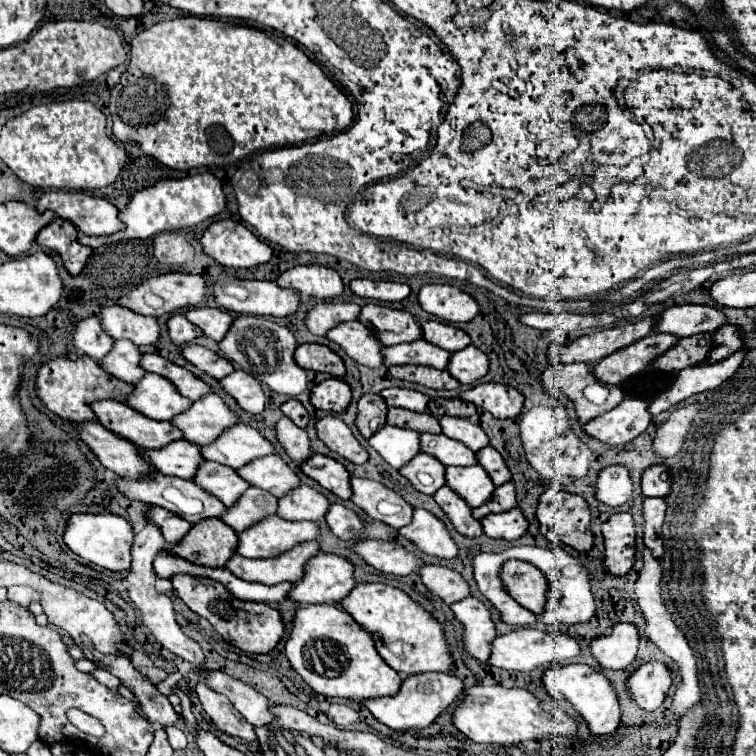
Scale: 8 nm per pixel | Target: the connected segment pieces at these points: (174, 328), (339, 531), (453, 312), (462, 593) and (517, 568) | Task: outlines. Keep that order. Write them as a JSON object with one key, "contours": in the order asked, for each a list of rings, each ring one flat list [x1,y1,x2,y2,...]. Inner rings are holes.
{"contours":[[[177,313,167,321,167,331,169,331,169,339,175,345,183,345,183,343,191,343,195,337,201,335,199,327,193,327,193,323,189,323,185,319,185,315]],[[329,505,325,513,325,523,343,541,355,541,363,529,359,517,343,505]],[[423,285,419,305,427,313,451,323,467,323,479,313,475,299,451,285]],[[425,565,419,571,423,585,441,601,445,603,455,603,461,601,469,595,469,585,465,583,465,579,449,569,449,567,441,567,441,565]],[[505,561,499,573,503,589,525,609,539,615,545,609,545,595,549,593,549,579,537,567,521,561]]]}

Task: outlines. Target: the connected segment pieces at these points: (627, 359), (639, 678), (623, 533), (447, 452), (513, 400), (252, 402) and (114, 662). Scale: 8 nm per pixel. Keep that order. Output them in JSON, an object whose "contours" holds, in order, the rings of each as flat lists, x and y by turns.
{"contours":[[[651,333,639,343,633,343,621,351,615,351,613,355,601,359,593,367,593,375,603,385,619,385,625,379,639,375,645,367,649,367,665,349,677,343,677,337,673,335,661,335]],[[661,661,639,665,625,681,629,697,643,711,655,711,671,689,671,671]],[[625,511,615,513,601,525,601,533,605,539,605,561,603,569,613,575,621,577,629,573,635,563,635,523,633,517]],[[421,433,421,451,435,457,443,465,473,465,477,463,475,453,469,451,463,443,457,443,455,439,449,439,445,435,431,435]],[[499,383,475,385,459,393,459,397,467,403,473,403,475,407,489,411,497,419,513,419,521,413,523,407,523,395,517,389]],[[239,369,239,371,233,371,231,375,227,375,225,379,221,379,219,383,225,389,225,393,229,393,243,411,253,413,253,415,263,411,265,395,261,391,259,381,253,375]],[[97,655,97,659,101,659,109,671,113,675,117,675,125,687,135,695,135,699,139,701,139,709,141,713,155,725,161,727,169,727,177,723,177,713,173,709,173,705,169,703,167,697,163,697,155,685,151,685,131,663,129,657,113,657,113,659,105,659,105,655]]]}

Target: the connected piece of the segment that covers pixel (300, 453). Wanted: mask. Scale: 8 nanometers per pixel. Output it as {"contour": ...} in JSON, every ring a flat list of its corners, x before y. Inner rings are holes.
{"contour":[[281,417,277,423,275,423,275,433,277,433,277,441,281,443,281,447,285,449,285,453,301,463,309,457,311,453,311,447,309,447,309,439,307,439,307,431,297,427,295,423,289,423,289,419]]}

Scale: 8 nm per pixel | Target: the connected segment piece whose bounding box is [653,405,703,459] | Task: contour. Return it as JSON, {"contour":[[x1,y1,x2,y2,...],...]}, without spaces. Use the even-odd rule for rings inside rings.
{"contour":[[685,405,671,411,667,419,657,425,655,439,653,439,653,453,663,459,675,457,683,449,685,435,701,409,703,407,699,405]]}

